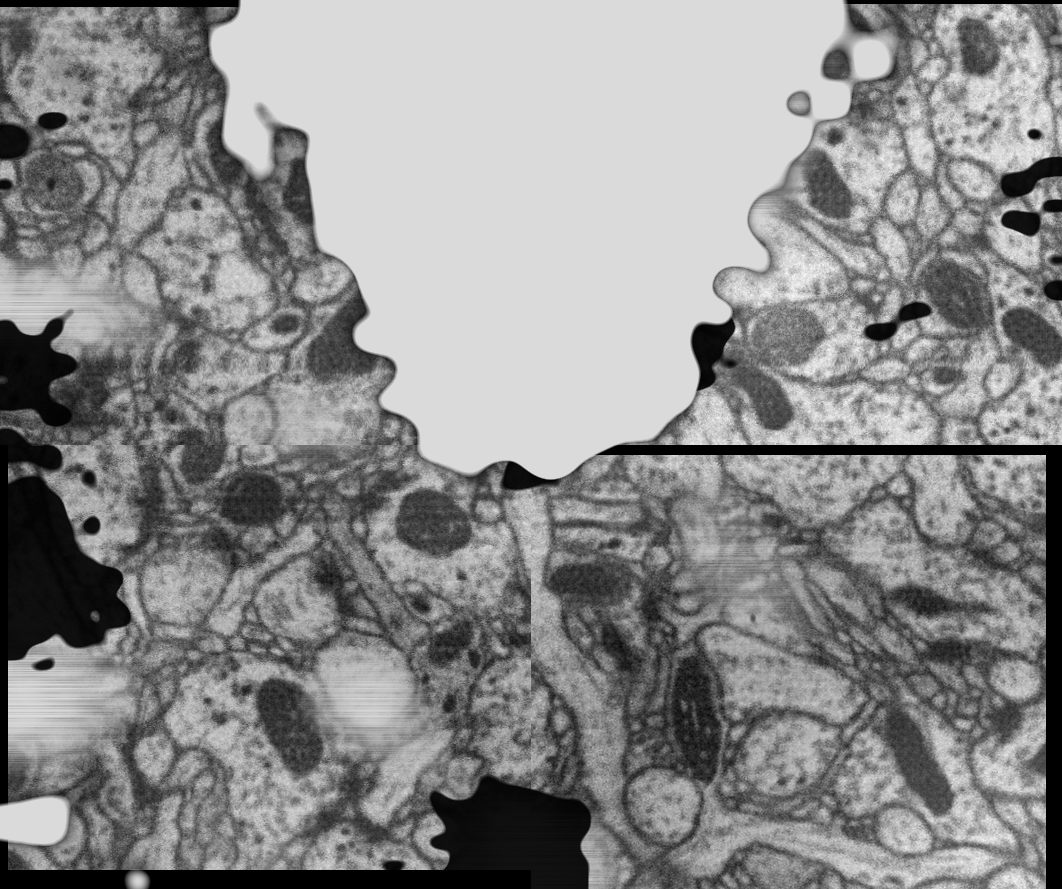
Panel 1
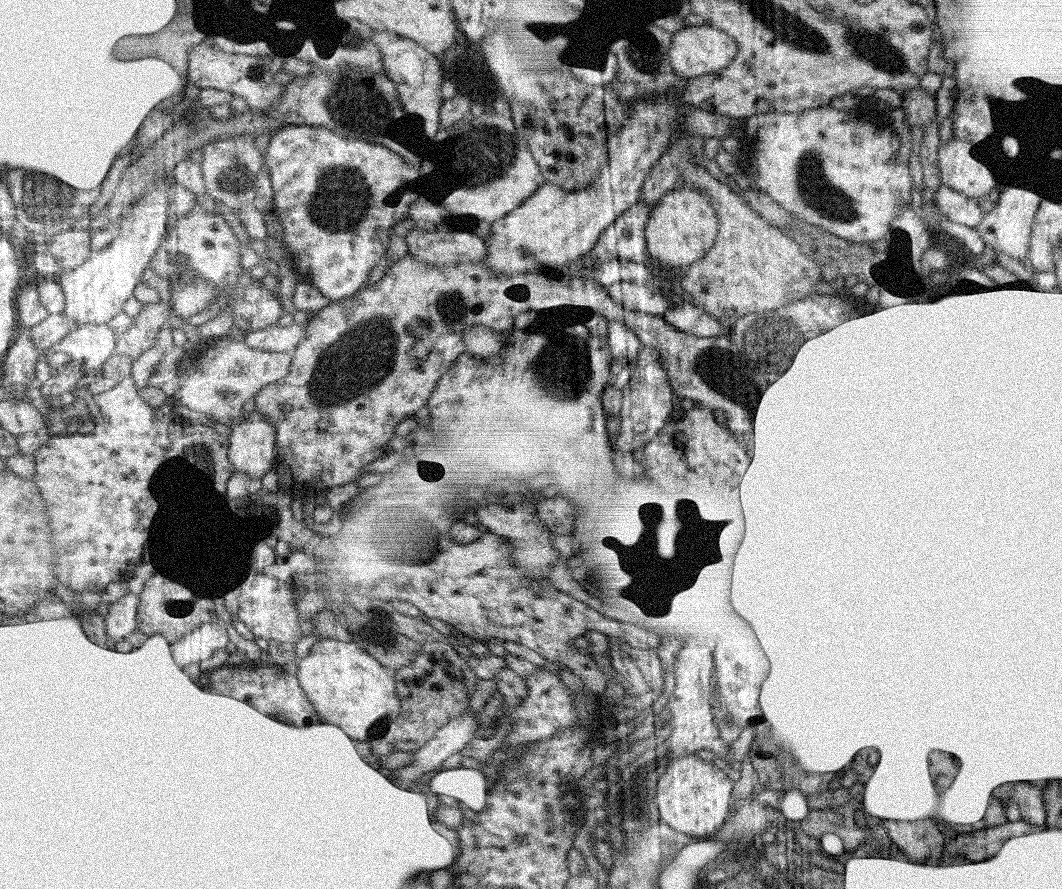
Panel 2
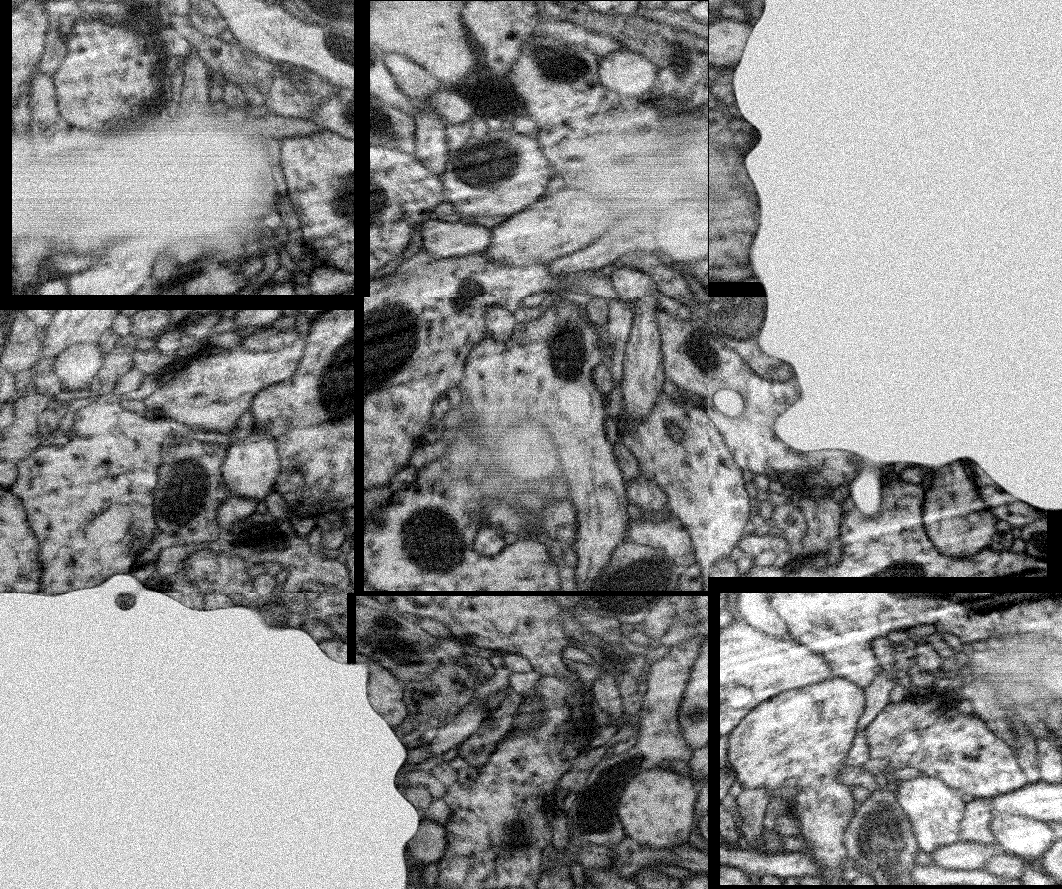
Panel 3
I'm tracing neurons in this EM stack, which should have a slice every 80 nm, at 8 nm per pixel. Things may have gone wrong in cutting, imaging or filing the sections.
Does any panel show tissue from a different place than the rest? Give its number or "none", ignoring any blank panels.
none

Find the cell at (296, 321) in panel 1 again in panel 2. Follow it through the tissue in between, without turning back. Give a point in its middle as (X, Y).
(274, 340)

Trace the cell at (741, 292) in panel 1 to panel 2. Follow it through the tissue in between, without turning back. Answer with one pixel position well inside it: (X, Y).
(753, 267)

